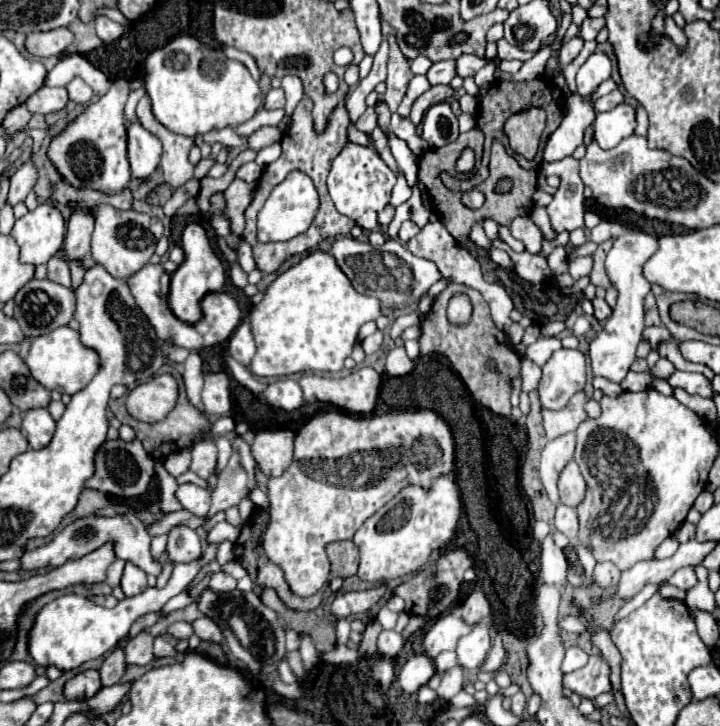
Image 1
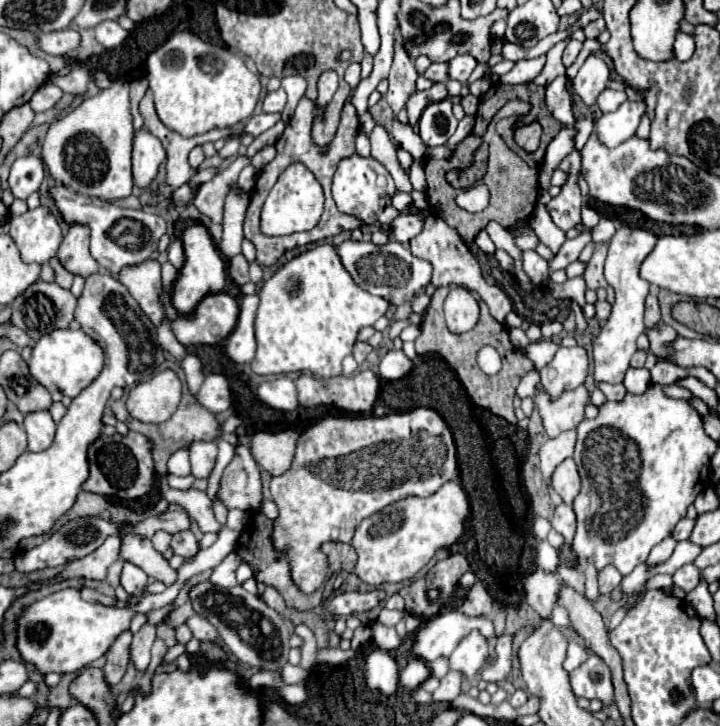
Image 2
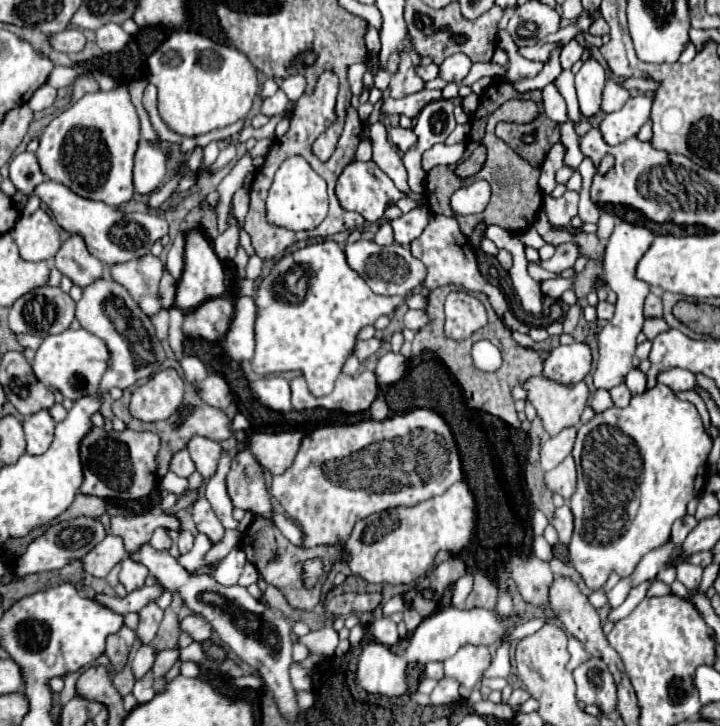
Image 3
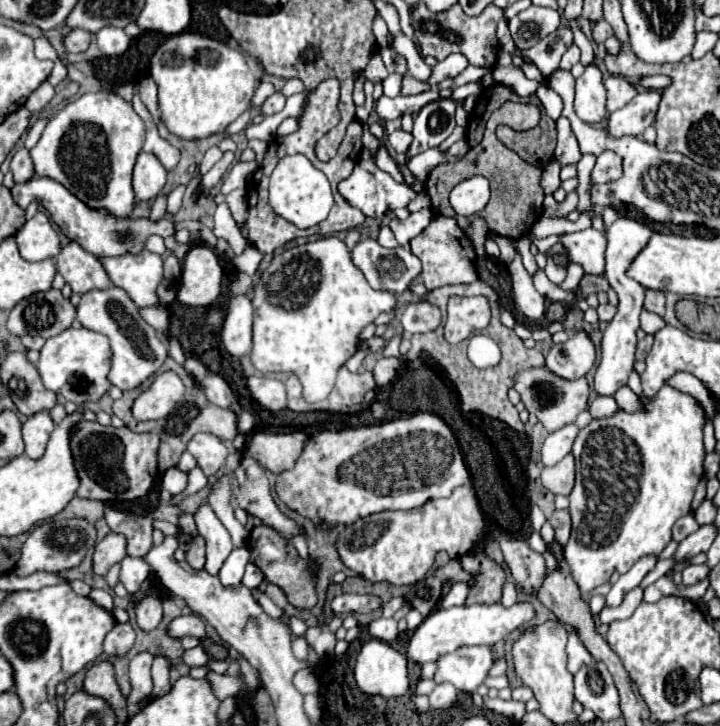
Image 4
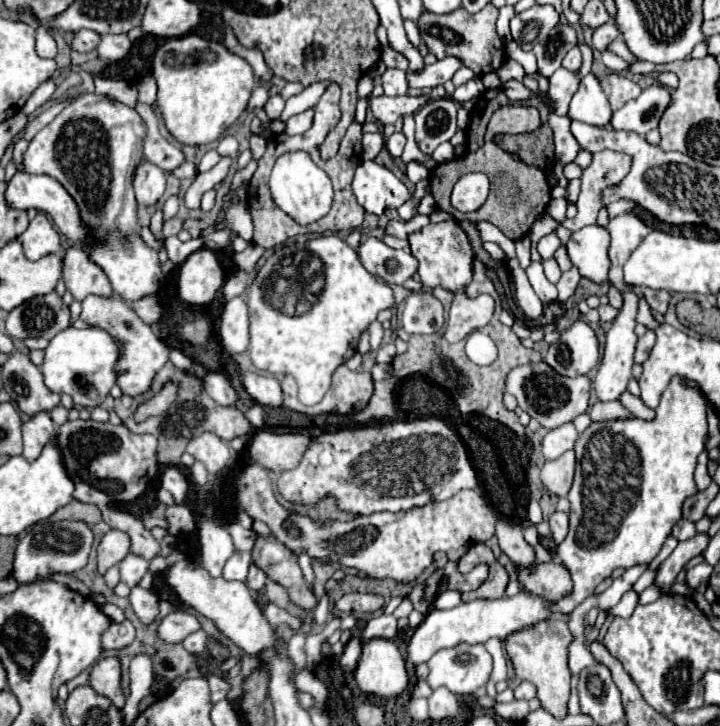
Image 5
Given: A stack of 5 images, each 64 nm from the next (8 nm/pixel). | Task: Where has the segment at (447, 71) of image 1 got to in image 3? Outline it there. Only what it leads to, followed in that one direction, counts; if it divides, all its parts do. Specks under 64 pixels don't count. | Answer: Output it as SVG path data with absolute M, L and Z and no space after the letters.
M430 64L430 66L416 66L416 72L422 80L434 80L440 76L440 68L436 64Z

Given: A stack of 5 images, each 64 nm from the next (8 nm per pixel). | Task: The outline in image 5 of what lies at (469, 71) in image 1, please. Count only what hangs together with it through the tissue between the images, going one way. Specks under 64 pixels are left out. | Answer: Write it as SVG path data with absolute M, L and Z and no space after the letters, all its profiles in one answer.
M444 58L438 60L432 66L424 66L422 72L418 74L410 74L410 86L414 88L434 88L444 84L446 80L450 80L454 76L456 70L460 70L460 66L464 66L460 62L460 58Z

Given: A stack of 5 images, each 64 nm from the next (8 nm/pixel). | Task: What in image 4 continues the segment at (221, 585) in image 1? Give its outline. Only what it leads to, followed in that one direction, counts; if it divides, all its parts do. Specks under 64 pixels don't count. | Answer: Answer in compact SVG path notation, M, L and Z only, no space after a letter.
M234 548L218 572L220 582L224 582L224 586L240 584L248 562L250 562L250 552L246 548Z

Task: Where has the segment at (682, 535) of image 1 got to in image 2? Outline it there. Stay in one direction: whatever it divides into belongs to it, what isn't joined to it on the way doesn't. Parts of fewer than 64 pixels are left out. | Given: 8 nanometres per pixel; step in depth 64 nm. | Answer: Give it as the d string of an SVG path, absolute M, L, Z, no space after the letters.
M682 518L678 524L676 524L676 528L674 528L674 532L672 532L672 536L674 536L674 540L688 540L690 538L690 534L692 534L692 528L694 528L694 520L690 520L690 518Z

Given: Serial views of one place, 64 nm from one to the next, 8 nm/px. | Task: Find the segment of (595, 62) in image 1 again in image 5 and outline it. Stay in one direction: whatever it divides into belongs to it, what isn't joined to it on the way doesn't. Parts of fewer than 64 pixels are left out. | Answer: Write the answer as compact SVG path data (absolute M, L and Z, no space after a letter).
M590 72L580 80L580 86L570 102L568 116L592 126L604 126L610 122L612 110L596 74Z

